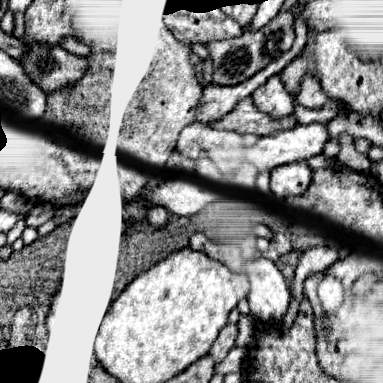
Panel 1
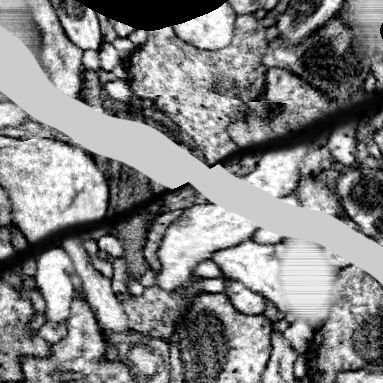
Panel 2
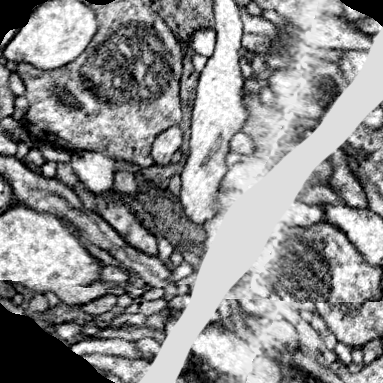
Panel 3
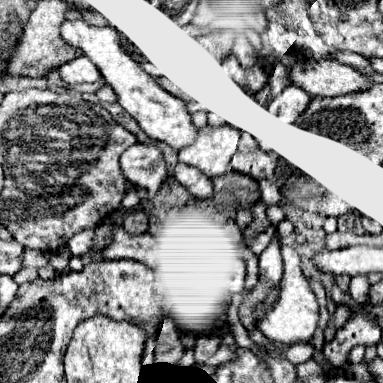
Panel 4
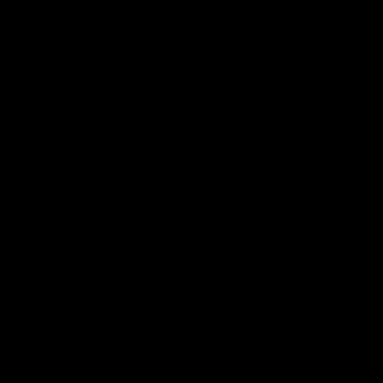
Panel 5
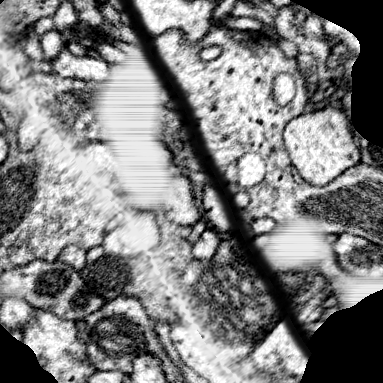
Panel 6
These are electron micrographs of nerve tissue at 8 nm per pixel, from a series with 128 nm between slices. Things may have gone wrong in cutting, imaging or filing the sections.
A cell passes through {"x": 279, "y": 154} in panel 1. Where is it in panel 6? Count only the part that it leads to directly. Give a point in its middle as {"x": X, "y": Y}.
{"x": 179, "y": 204}

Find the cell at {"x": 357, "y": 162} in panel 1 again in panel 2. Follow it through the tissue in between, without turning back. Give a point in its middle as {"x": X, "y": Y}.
{"x": 300, "y": 336}

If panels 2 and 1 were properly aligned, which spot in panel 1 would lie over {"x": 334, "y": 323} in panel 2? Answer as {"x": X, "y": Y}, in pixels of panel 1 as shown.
{"x": 337, "y": 89}

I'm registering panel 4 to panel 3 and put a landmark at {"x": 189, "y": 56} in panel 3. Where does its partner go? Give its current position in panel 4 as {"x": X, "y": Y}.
{"x": 91, "y": 98}

